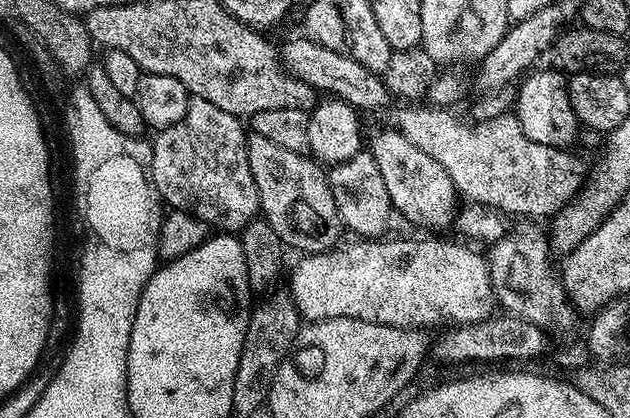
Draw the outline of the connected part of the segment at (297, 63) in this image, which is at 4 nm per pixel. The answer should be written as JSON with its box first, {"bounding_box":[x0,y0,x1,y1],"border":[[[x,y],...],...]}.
{"bounding_box":[280,37,391,109],"border":[[[299,37],[288,40],[283,47],[280,47],[280,62],[282,67],[299,81],[306,82],[317,92],[344,100],[351,108],[374,109],[384,106],[388,101],[391,102],[391,93],[381,74],[369,71],[355,59],[322,47],[311,39]]]}

